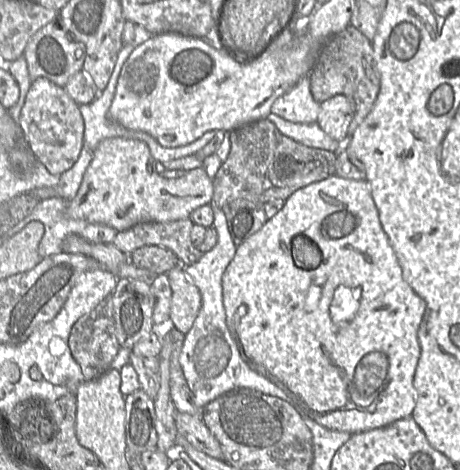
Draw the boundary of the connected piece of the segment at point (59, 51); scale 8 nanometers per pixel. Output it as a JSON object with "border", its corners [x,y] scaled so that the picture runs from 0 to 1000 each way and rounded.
{"border":[[[126,34],[65,81],[50,117],[59,132],[67,174],[96,164],[139,187],[154,162],[178,151],[187,100],[180,91],[152,81],[141,64],[135,38]]]}

